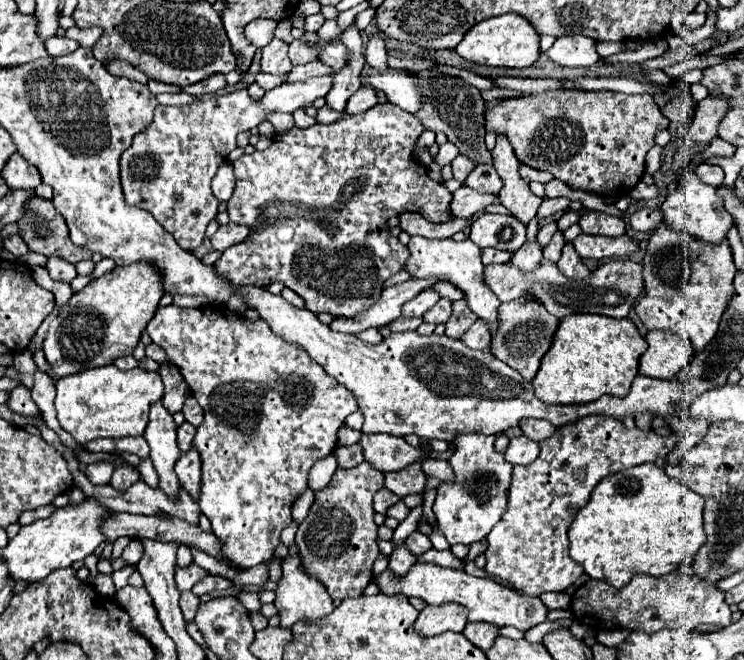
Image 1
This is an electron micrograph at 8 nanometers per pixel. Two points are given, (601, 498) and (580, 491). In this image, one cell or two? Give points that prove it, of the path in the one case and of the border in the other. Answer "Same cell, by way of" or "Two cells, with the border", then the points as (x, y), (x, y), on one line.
Two cells, with the border (574, 518), (576, 518), (578, 510), (590, 501), (591, 493), (595, 490), (595, 487), (606, 476), (615, 474)

